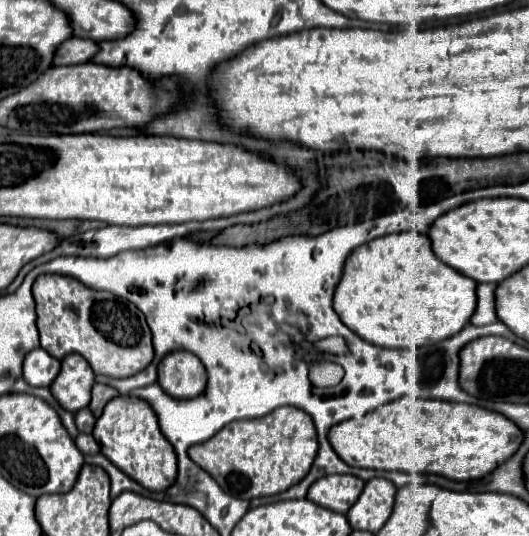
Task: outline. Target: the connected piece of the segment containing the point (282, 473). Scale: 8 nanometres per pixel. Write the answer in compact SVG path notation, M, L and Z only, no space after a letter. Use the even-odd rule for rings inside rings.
M295 406L275 408L267 416L227 424L207 442L189 448L189 458L199 464L223 492L251 500L279 494L305 478L317 456L317 434L307 412Z

